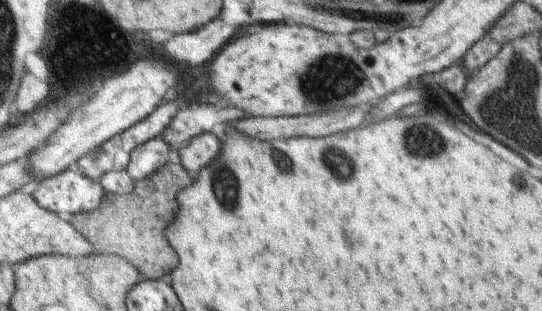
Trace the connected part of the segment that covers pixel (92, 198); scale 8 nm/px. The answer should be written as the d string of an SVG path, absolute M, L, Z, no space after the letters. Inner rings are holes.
M68 168L54 177L39 180L38 184L32 197L44 209L55 214L82 214L98 210L106 194L99 181L89 178L80 170L69 171Z

